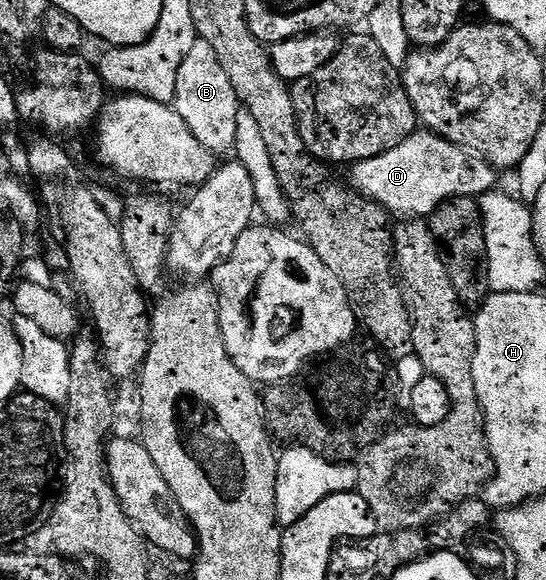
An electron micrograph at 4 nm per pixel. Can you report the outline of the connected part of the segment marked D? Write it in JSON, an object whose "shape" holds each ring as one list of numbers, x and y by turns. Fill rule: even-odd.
{"shape":[[428,130,412,132,407,142,399,142,395,150,387,150,375,158,357,161,352,165,351,172,353,172,352,187,368,200,381,204,386,212,397,218,428,218,441,203,456,196,480,198,498,187,497,176,499,176,498,169,492,168,482,156,470,152,467,148,461,148,441,136,436,136,434,132]]}

